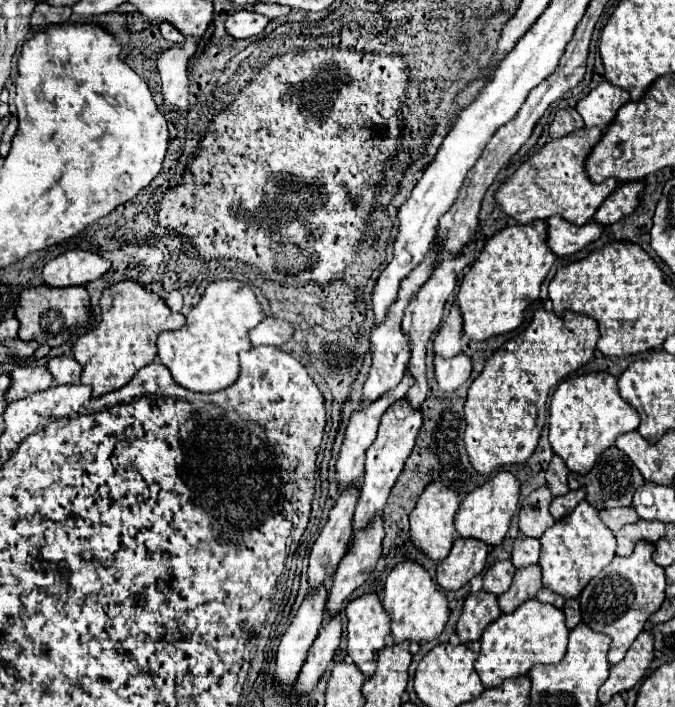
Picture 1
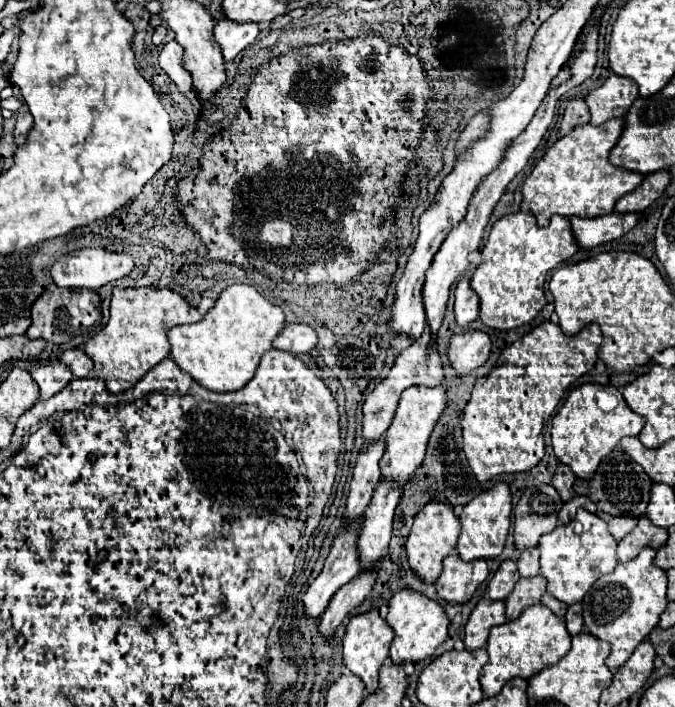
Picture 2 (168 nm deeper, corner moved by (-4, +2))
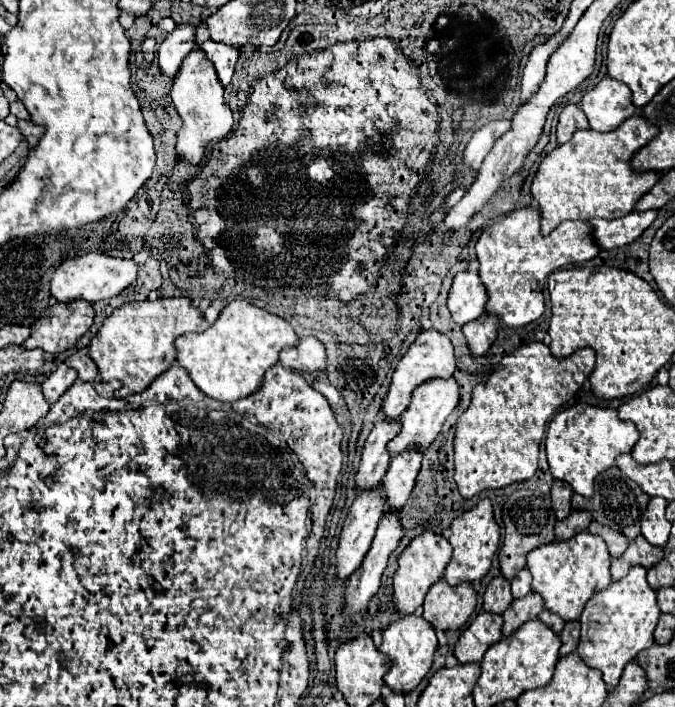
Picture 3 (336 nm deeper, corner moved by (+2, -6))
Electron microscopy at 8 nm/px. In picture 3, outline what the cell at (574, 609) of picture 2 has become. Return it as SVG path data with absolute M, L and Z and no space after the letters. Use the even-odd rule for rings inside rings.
M568 622L560 634L562 640L562 648L560 648L560 656L568 656L576 650L578 642L580 642L580 624L578 622Z

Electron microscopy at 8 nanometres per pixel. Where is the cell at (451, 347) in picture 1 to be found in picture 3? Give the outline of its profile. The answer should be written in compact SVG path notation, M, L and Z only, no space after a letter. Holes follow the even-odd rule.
M458 272L448 294L448 310L452 318L462 326L480 318L486 310L488 292L478 276L478 272Z

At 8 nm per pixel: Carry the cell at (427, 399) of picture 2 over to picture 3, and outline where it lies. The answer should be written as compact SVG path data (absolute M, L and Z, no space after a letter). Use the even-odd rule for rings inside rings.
M450 378L450 380L428 380L428 382L420 384L412 394L412 402L410 402L408 410L400 416L402 418L400 434L388 444L390 456L400 454L400 452L404 452L406 448L410 448L414 444L418 444L422 450L426 450L436 440L436 436L440 434L444 420L458 406L458 398L460 398L458 382L454 378Z

